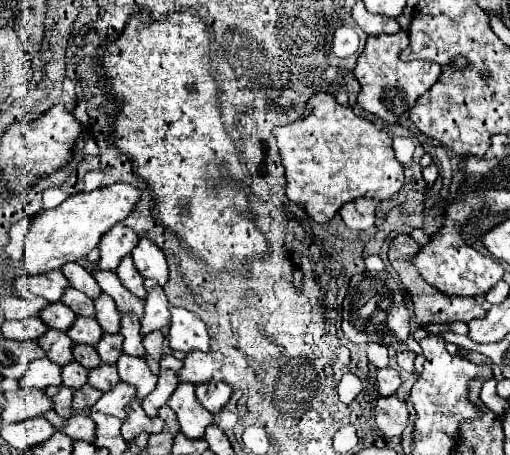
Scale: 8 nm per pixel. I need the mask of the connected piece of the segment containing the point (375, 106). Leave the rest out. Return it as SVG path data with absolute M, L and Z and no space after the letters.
M407 32L369 36L365 50L357 58L357 64L355 64L355 70L353 70L355 78L361 84L357 104L365 112L375 114L377 118L381 118L389 124L401 124L401 122L409 120L409 110L415 106L417 98L425 90L429 90L441 76L441 66L437 62L429 62L429 60L403 62L403 60L399 60L401 40L409 40Z

